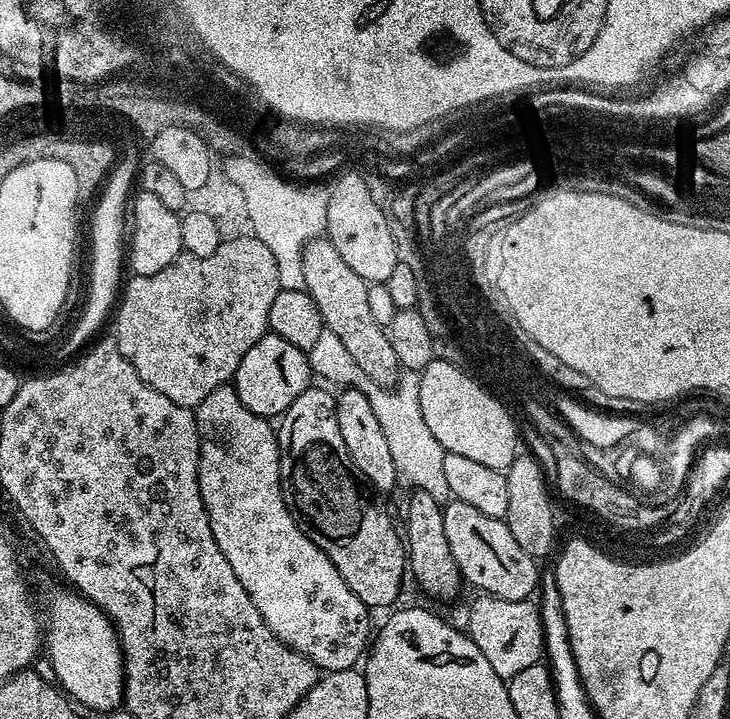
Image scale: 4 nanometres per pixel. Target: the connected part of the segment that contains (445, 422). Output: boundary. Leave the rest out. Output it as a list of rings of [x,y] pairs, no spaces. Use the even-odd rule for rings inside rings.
[[[434,358],[420,373],[420,405],[422,406],[422,418],[426,418],[426,426],[430,426],[430,434],[438,438],[438,442],[445,452],[450,454],[462,454],[473,462],[482,462],[482,466],[507,470],[516,461],[518,449],[516,449],[516,432],[518,425],[510,421],[508,416],[498,404],[493,403],[484,392],[471,380],[463,368],[448,360]]]

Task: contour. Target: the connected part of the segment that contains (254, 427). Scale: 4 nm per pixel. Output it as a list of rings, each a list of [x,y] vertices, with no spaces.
[[[232,386],[214,390],[214,394],[206,394],[206,398],[202,398],[202,402],[194,409],[194,415],[198,428],[198,438],[200,439],[198,490],[202,494],[204,509],[210,518],[210,530],[214,534],[214,542],[218,542],[218,550],[222,550],[226,562],[230,562],[230,570],[234,570],[234,578],[238,578],[238,582],[242,584],[242,590],[246,590],[246,594],[250,596],[250,602],[254,602],[254,606],[258,606],[258,614],[262,614],[266,626],[270,626],[270,630],[283,644],[290,646],[310,662],[314,662],[316,667],[325,673],[356,668],[361,663],[362,657],[370,644],[370,632],[368,636],[370,610],[358,598],[358,594],[354,594],[354,590],[350,590],[350,586],[346,586],[346,582],[342,578],[342,574],[338,574],[334,562],[330,562],[326,553],[318,546],[314,546],[314,542],[310,542],[310,538],[306,538],[306,534],[302,534],[298,522],[294,522],[294,518],[284,501],[282,486],[280,485],[280,441],[277,429],[273,425],[271,428],[268,425],[271,423],[265,417],[246,410],[246,406],[242,406],[242,402],[238,398],[235,387]]]

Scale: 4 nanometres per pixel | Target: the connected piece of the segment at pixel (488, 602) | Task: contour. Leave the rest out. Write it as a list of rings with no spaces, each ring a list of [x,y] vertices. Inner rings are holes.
[[[487,594],[477,597],[468,608],[466,633],[478,646],[478,650],[486,654],[486,662],[494,666],[494,674],[511,678],[521,670],[526,670],[526,666],[541,663],[545,646],[539,607],[531,599],[507,600]]]

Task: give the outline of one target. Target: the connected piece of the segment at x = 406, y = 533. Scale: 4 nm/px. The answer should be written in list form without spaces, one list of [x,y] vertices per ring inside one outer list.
[[[416,490],[408,500],[408,513],[404,520],[408,529],[403,529],[402,539],[406,545],[406,568],[416,579],[416,584],[428,596],[436,600],[452,600],[460,592],[462,577],[458,562],[450,551],[450,541],[446,539],[446,526],[442,526],[444,509],[441,501],[430,498],[430,494]]]

